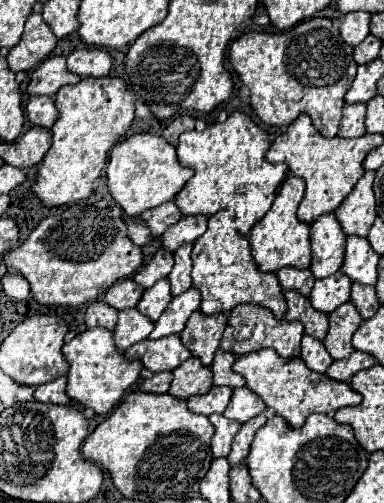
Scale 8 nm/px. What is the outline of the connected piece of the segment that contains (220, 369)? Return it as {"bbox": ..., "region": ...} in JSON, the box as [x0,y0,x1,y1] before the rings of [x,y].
{"bbox":[211,348,245,388],"region":[[[221,348],[215,352],[215,360],[211,364],[213,386],[229,386],[229,388],[241,388],[241,386],[245,386],[243,376],[235,374],[231,370],[233,362],[235,362],[235,356],[231,352],[225,352]]]}

